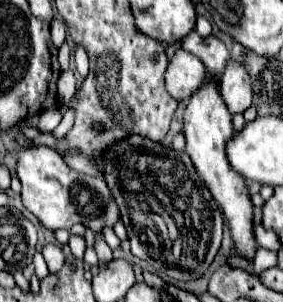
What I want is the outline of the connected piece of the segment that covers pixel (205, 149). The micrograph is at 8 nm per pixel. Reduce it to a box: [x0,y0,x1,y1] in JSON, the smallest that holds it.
[184,81,258,261]

